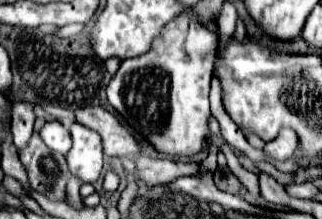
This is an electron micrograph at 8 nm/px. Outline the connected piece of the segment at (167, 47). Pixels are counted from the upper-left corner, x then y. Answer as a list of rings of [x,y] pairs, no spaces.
[[[187,17],[165,25],[153,49],[141,57],[121,61],[119,71],[107,85],[109,105],[161,155],[173,161],[193,157],[205,149],[209,131],[209,83],[213,77],[215,35]]]

